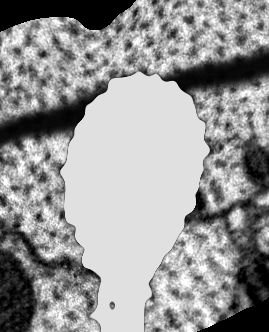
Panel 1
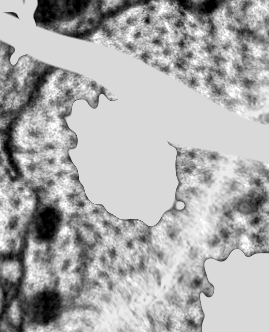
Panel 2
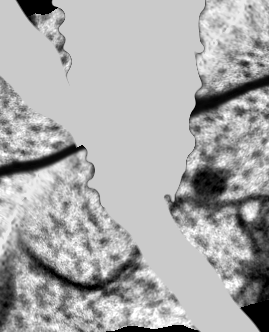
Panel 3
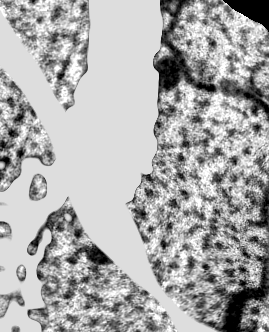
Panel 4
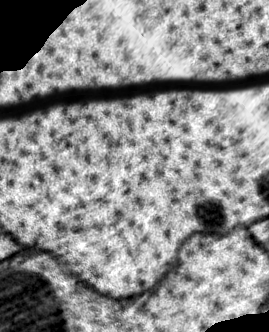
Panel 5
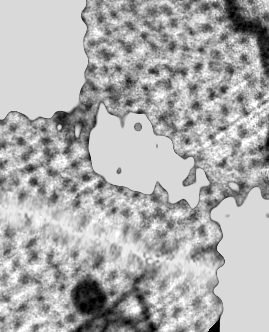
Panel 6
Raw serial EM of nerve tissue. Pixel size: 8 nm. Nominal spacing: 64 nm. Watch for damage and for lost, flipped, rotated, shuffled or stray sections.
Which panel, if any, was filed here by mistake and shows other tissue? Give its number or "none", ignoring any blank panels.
none

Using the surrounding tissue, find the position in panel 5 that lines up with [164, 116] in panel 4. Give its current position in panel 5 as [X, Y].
[170, 189]

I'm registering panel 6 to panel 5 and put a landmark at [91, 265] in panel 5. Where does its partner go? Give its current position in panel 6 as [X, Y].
[260, 172]

